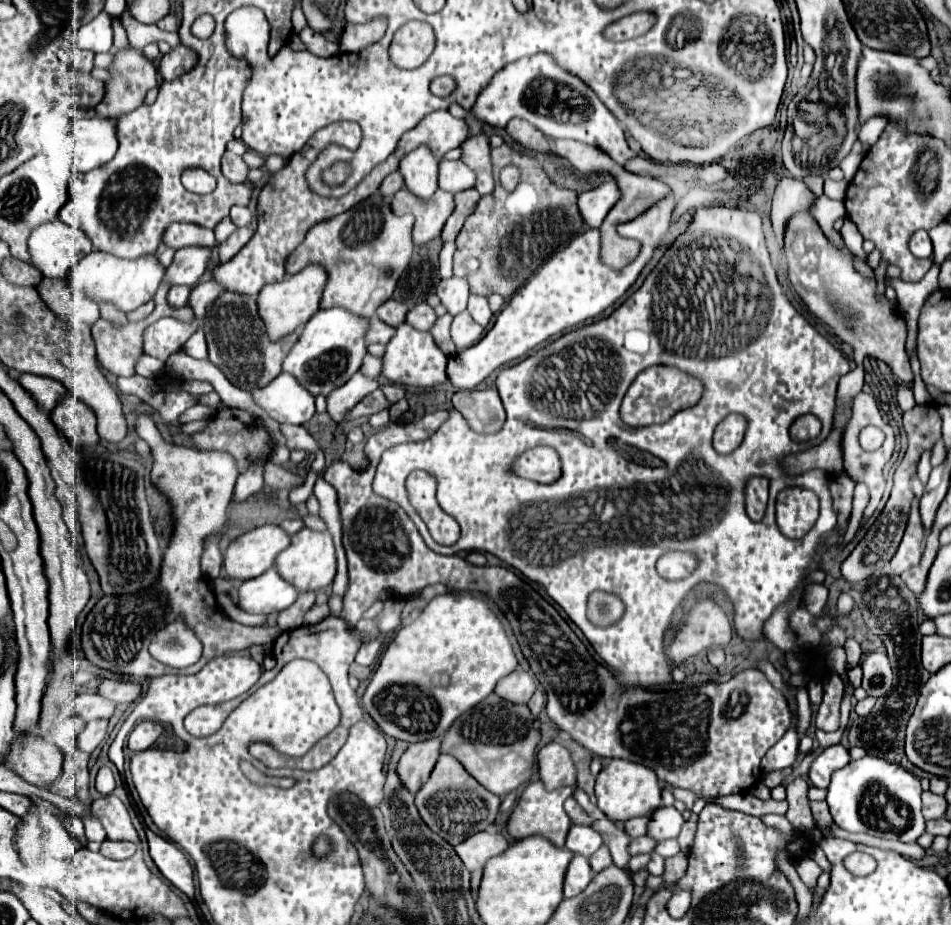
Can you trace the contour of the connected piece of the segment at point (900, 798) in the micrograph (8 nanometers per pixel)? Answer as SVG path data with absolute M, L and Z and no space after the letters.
M865 756L861 760L851 760L845 768L833 774L827 804L835 824L847 832L865 832L889 840L917 842L917 838L925 832L921 794L921 782L911 772L883 758Z

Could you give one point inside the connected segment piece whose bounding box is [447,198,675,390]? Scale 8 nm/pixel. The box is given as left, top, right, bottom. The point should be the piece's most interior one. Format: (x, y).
(572, 286)

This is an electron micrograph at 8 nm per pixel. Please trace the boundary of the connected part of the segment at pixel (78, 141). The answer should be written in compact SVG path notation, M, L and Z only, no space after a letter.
M89 118L85 122L73 122L73 168L77 172L89 172L107 164L117 152L115 120Z

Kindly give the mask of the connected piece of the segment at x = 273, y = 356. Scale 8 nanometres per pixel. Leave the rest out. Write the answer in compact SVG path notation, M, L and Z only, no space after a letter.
M229 290L221 292L217 300L207 308L203 330L207 336L209 360L227 376L233 386L247 392L267 386L273 378L277 378L277 374L281 374L281 364L299 338L299 332L293 332L277 342L271 342L265 324L257 314L255 298Z

